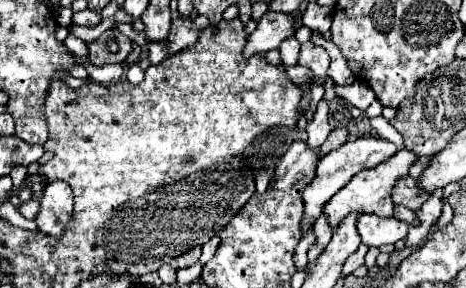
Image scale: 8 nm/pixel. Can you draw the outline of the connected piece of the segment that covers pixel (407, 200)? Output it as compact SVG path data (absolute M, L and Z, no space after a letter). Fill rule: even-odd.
M406 176L404 180L398 180L398 184L392 190L394 204L402 204L410 210L418 210L428 198L430 198L430 192L422 190L418 186L418 180L412 178L412 176Z

